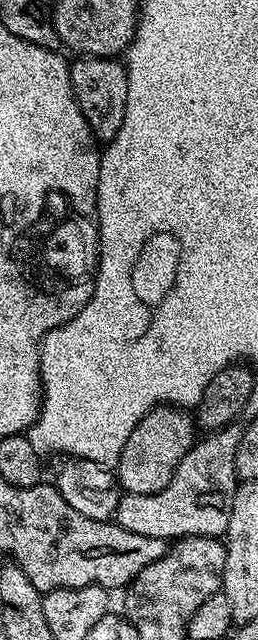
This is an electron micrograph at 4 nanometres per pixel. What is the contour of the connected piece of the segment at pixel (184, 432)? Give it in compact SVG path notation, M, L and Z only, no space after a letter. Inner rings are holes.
M160 404L144 416L129 432L125 448L117 463L117 477L120 487L128 494L156 494L173 480L177 464L197 441L197 423L186 409Z

